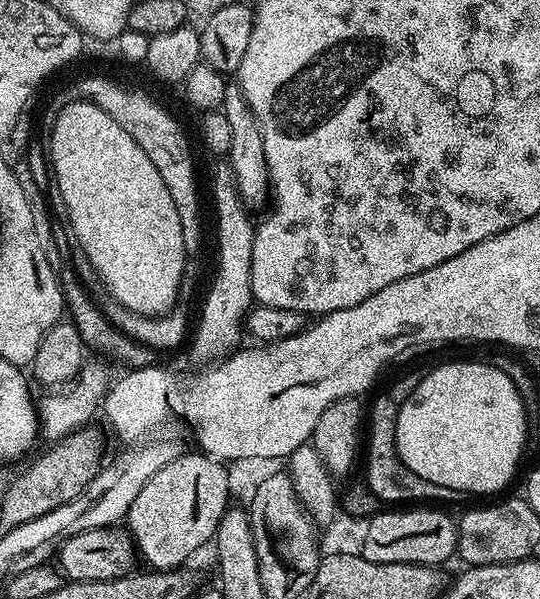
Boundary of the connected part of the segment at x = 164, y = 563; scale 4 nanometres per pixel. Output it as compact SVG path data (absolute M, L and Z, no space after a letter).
M201 451L183 452L182 456L172 459L172 463L168 463L168 467L160 467L160 471L156 471L156 475L152 475L152 479L148 479L148 483L144 483L144 488L140 491L140 495L136 495L136 499L132 503L132 507L126 513L124 518L125 524L128 526L131 537L134 538L134 547L139 558L142 557L147 561L149 568L154 571L169 571L187 564L186 560L197 551L201 545L209 546L214 540L214 532L218 530L220 519L224 516L230 501L230 477L226 474L227 466L223 462L215 461L213 457L207 457Z

